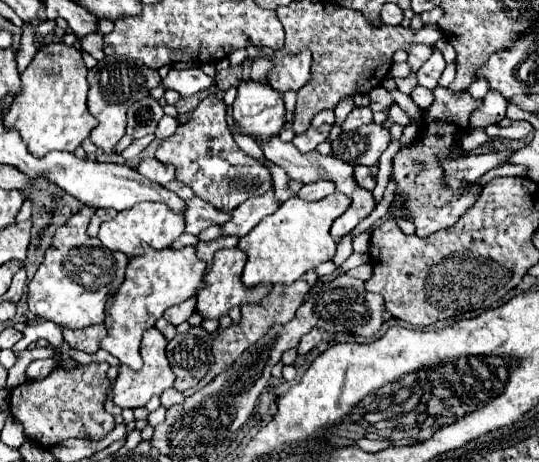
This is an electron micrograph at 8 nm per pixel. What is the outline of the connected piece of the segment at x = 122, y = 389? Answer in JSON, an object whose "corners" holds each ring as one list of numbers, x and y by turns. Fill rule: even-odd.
{"corners":[[151,327,149,331,143,333,143,341,141,341,141,357,143,357,143,367,141,371,133,371,125,365,119,367,119,375,117,375,117,381,113,385,113,403,119,405,119,407,145,407,147,401,153,397,153,395,161,395,165,389,173,387,173,381,175,381,175,375,169,367,169,361,165,357,165,345,167,345,167,339,155,329]]}

